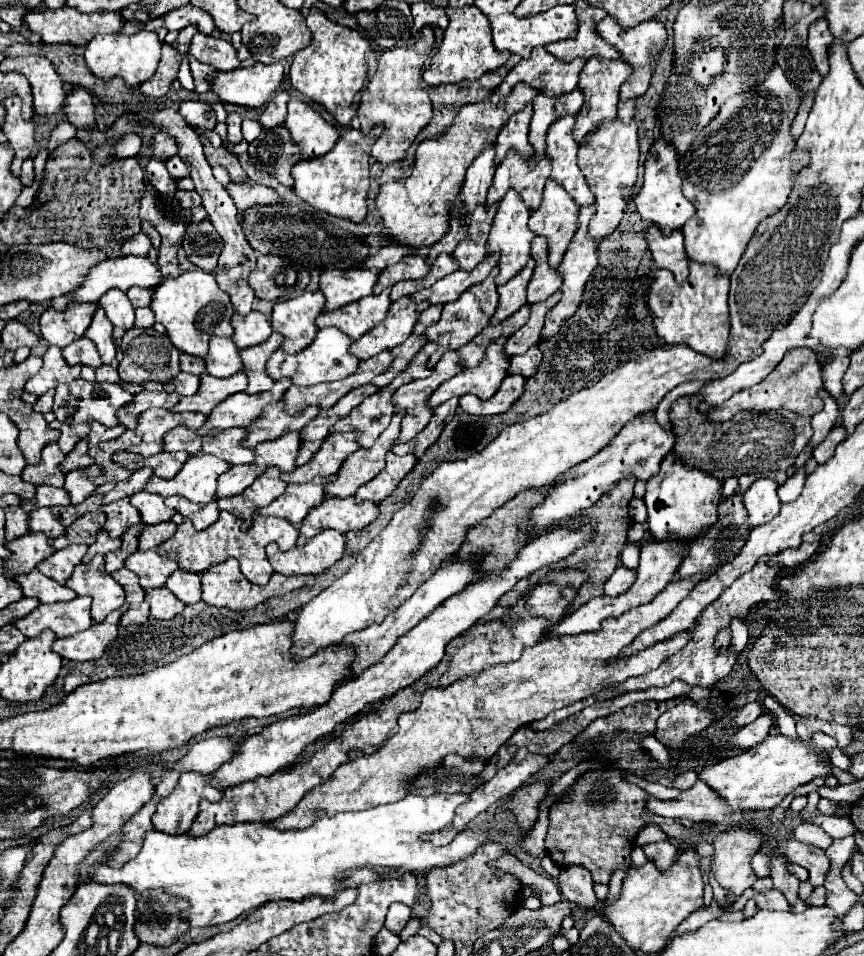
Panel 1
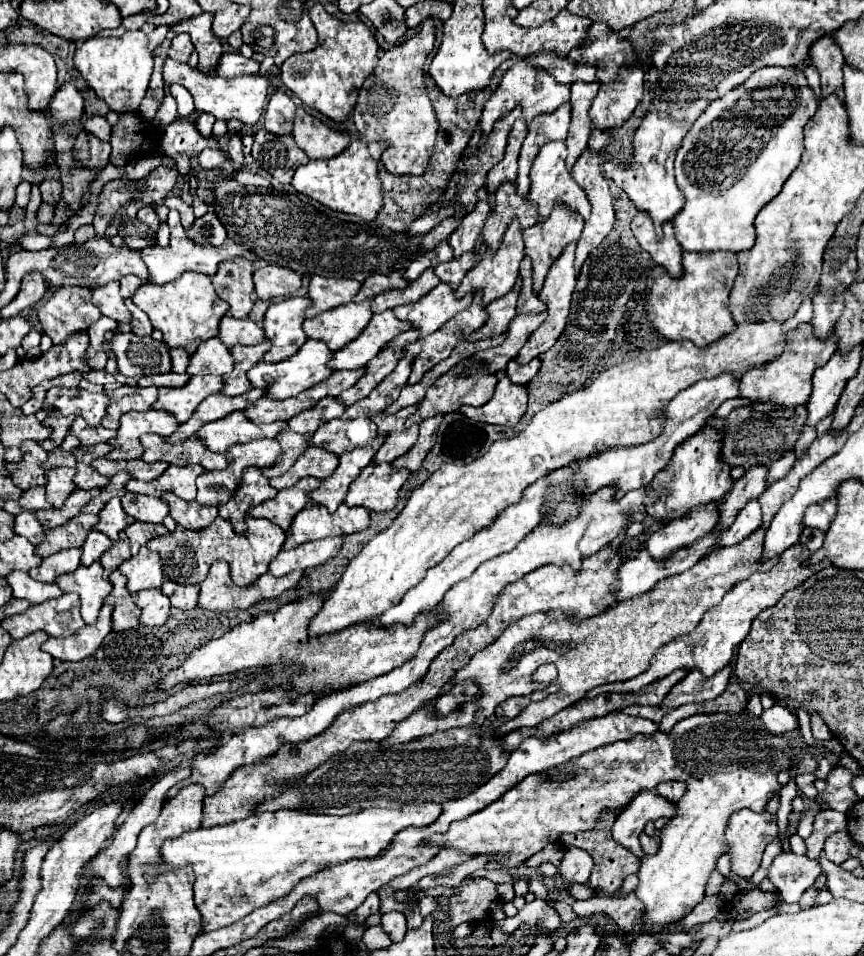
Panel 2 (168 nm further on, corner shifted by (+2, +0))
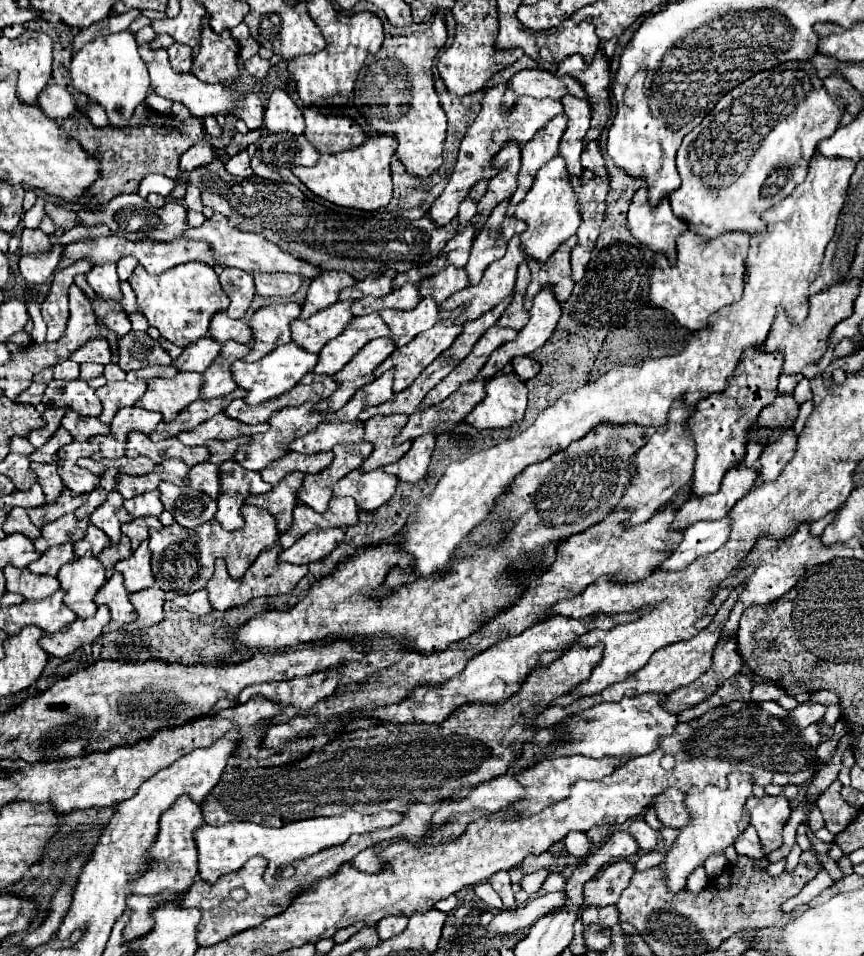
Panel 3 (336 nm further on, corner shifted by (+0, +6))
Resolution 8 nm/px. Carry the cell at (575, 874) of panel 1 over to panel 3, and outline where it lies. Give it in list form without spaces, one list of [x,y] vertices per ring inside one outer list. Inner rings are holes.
[[[569,832],[565,838],[565,848],[567,848],[567,854],[577,858],[579,862],[583,862],[593,850],[585,832]]]

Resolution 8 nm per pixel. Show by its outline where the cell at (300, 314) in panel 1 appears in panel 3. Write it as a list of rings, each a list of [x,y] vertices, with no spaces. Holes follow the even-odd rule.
[[[269,304],[255,312],[249,326],[253,328],[253,348],[245,356],[245,360],[257,362],[275,348],[291,342],[291,322],[299,318],[301,304]]]

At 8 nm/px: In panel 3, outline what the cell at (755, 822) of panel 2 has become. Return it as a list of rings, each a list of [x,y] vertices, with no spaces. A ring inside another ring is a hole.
[[[765,796],[749,798],[747,812],[751,816],[751,826],[757,830],[761,848],[769,854],[781,846],[781,832],[791,814],[789,800],[785,796]]]

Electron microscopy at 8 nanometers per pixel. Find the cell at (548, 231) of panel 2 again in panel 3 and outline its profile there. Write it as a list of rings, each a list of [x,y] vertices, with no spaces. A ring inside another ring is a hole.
[[[571,236],[549,256],[547,262],[537,262],[537,260],[527,258],[527,264],[533,274],[533,280],[531,280],[527,294],[525,294],[525,308],[527,310],[533,306],[535,294],[547,284],[555,286],[555,294],[559,296],[559,302],[565,302],[569,298],[573,284],[575,284],[571,278],[571,262],[569,260],[571,260],[571,250],[573,250],[573,246],[577,246],[577,242],[579,242],[579,238]]]

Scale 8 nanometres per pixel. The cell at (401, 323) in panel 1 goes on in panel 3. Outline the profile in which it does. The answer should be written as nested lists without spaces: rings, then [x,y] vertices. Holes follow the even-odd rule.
[[[379,312],[357,316],[355,320],[351,320],[343,336],[337,336],[335,340],[331,340],[331,344],[323,346],[323,350],[319,352],[319,364],[315,366],[315,372],[337,374],[367,342],[379,336],[389,336],[389,332],[391,330],[387,328]]]

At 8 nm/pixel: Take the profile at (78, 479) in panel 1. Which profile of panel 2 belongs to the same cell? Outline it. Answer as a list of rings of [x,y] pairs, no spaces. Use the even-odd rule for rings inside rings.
[[[75,468],[45,470],[45,476],[49,476],[49,486],[45,486],[47,500],[53,508],[61,508],[63,502],[67,500],[67,496],[75,490],[75,484],[73,484],[75,472],[77,472]]]

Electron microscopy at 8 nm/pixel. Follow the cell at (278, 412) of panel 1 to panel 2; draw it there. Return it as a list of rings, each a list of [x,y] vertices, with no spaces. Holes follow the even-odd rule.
[[[233,412],[221,420],[201,426],[195,438],[199,438],[207,450],[225,452],[231,444],[243,444],[257,438],[275,438],[275,434],[279,434],[283,426],[285,422],[255,424],[249,418],[245,418],[243,412]]]

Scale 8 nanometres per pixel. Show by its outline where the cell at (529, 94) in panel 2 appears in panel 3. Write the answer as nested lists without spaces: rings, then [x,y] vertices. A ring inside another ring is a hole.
[[[501,82],[493,88],[489,88],[481,100],[481,112],[475,118],[475,122],[469,126],[461,148],[459,148],[459,158],[455,164],[455,170],[451,174],[451,180],[447,184],[447,188],[443,190],[443,194],[433,202],[429,214],[431,218],[439,224],[445,226],[449,220],[453,220],[459,212],[459,204],[465,200],[467,192],[471,186],[475,186],[479,180],[489,180],[493,174],[497,174],[497,168],[487,168],[487,160],[491,160],[491,156],[501,148],[501,144],[505,144],[507,140],[515,140],[519,144],[525,144],[527,140],[531,140],[535,136],[535,132],[539,128],[543,128],[543,124],[547,124],[547,120],[551,120],[553,116],[563,112],[563,104],[561,100],[553,100],[553,98],[531,98],[531,96],[519,96],[517,102],[511,108],[503,108],[501,100],[503,94],[507,90],[507,82]]]

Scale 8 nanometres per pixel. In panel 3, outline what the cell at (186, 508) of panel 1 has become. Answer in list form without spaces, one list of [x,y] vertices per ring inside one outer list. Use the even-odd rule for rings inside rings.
[[[169,482],[159,484],[161,500],[165,510],[185,528],[197,528],[203,522],[211,520],[217,512],[217,502],[205,496],[205,492],[193,490],[189,486],[175,486]]]

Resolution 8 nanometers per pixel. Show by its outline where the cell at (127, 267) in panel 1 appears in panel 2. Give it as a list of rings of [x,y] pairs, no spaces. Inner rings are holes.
[[[169,210],[167,217],[167,224],[170,227],[170,244],[161,248],[161,246],[153,246],[153,248],[147,248],[143,250],[143,260],[149,268],[149,274],[151,274],[151,282],[155,284],[167,284],[171,280],[177,280],[183,272],[187,270],[195,270],[195,272],[201,272],[201,274],[207,274],[207,276],[213,276],[217,272],[217,266],[221,262],[227,262],[227,260],[233,260],[233,258],[245,258],[249,262],[255,262],[259,260],[257,254],[245,250],[241,244],[233,242],[233,240],[227,240],[225,244],[221,246],[201,246],[197,242],[193,242],[187,234],[185,234],[185,228],[181,226],[180,215],[177,210]]]

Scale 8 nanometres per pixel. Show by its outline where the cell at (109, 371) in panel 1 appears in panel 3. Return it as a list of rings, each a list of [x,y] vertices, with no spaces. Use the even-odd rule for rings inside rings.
[[[81,364],[81,374],[79,374],[81,380],[91,380],[91,378],[97,378],[97,376],[103,376],[101,364]]]

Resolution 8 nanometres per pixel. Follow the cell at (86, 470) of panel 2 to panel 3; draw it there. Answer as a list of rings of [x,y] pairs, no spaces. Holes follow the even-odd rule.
[[[59,457],[58,466],[59,474],[61,474],[61,478],[63,478],[63,484],[65,484],[71,492],[75,492],[75,494],[91,492],[91,490],[99,484],[99,480],[101,480],[101,476],[97,476],[97,474],[93,474],[93,472],[89,472],[89,470],[79,468],[79,466],[77,466],[77,460],[69,460],[69,458],[61,460]]]

